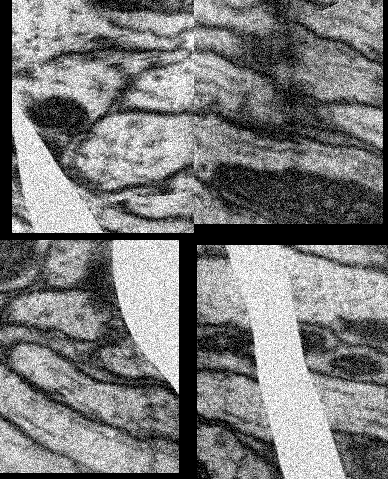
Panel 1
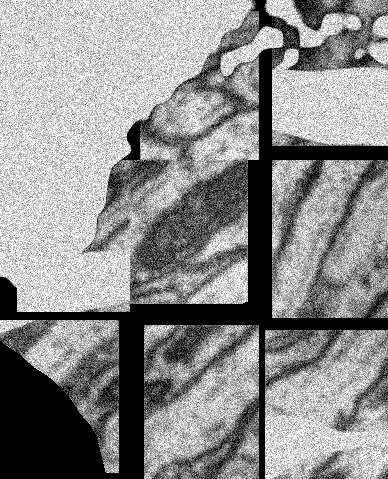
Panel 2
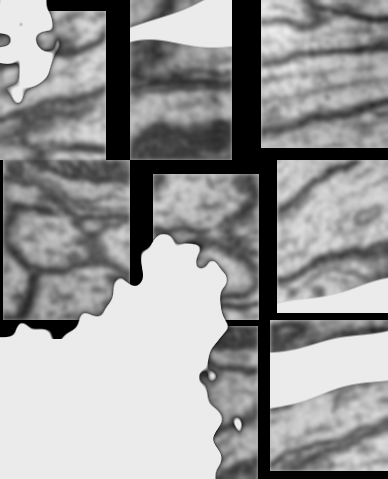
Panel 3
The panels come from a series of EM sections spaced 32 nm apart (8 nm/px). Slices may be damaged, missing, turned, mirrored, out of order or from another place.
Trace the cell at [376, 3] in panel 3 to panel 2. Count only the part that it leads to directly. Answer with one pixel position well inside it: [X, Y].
[250, 142]

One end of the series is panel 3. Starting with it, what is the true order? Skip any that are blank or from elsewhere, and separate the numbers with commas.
3, 2, 1

